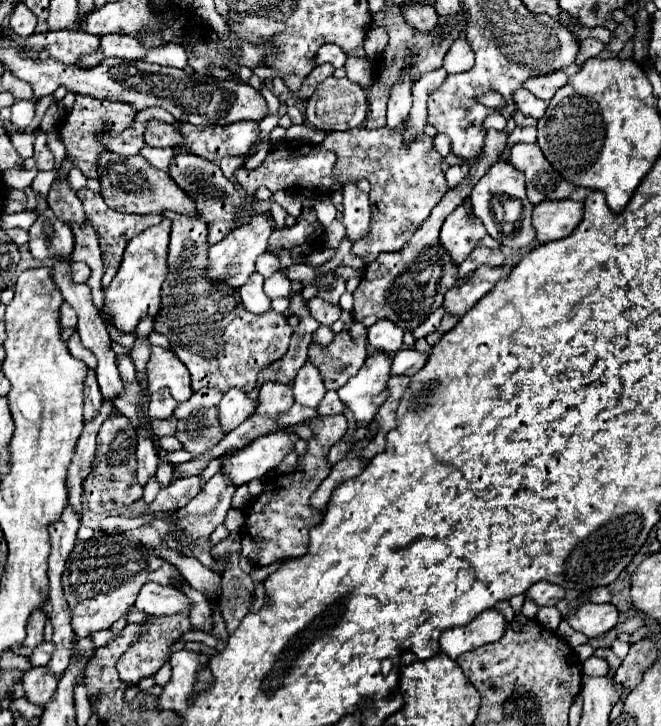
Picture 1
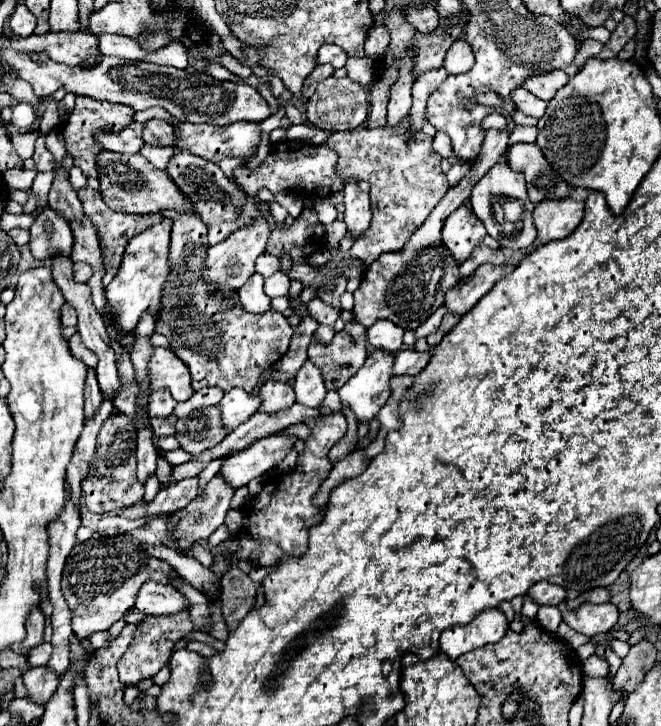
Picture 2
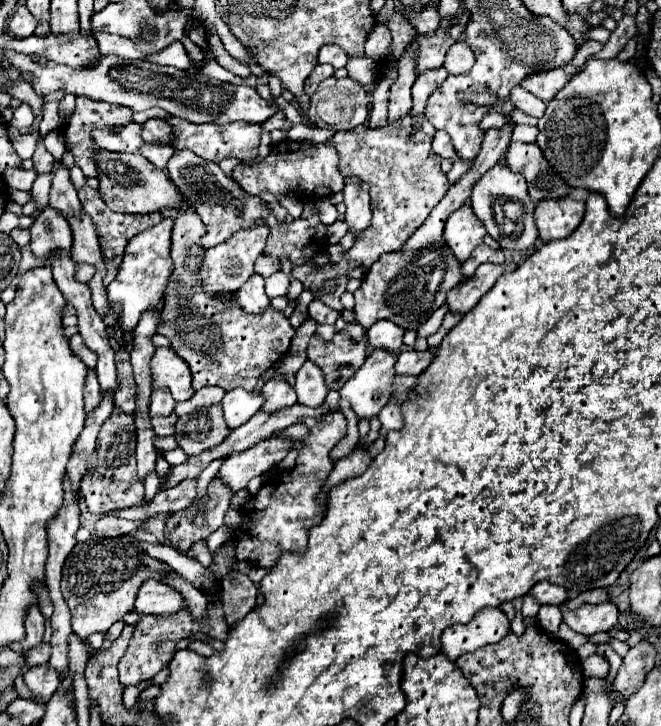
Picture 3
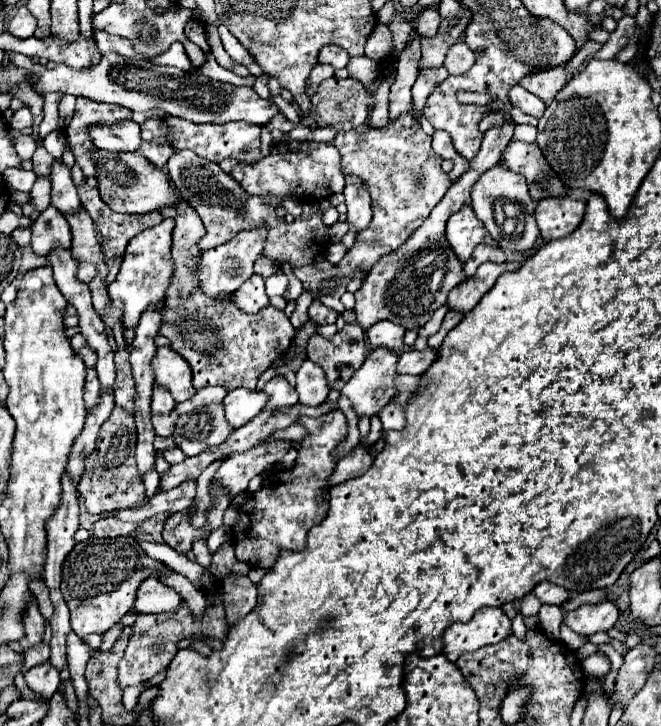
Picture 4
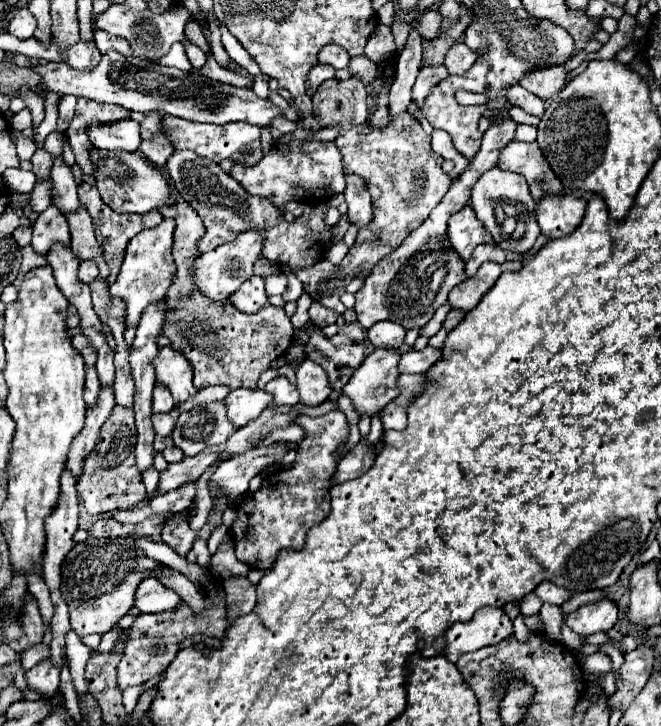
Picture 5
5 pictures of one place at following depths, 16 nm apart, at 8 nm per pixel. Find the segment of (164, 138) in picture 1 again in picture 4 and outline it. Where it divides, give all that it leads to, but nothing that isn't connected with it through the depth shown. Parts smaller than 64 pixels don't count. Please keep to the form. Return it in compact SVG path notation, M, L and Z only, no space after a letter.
M156 116L148 118L142 124L142 140L146 140L146 142L152 142L156 138L166 138L168 140L168 134L170 134L170 128L166 126L164 120L160 120Z

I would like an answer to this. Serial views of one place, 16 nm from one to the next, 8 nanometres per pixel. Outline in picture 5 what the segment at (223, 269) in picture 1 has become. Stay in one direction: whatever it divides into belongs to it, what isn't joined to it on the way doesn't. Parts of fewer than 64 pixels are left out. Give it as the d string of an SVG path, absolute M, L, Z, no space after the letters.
M252 230L252 232L240 232L236 240L222 244L220 248L214 248L212 252L204 252L196 260L196 288L206 294L212 300L226 300L230 294L234 294L242 282L246 282L252 276L252 266L256 258L260 256L264 248L264 232L262 230Z

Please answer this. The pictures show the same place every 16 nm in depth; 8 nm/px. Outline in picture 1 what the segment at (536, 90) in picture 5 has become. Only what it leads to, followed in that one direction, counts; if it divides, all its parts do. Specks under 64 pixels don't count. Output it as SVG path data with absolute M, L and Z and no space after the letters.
M556 70L556 72L552 72L552 74L544 74L544 76L534 76L534 78L530 78L530 80L524 84L524 88L530 90L536 98L540 98L540 100L544 100L544 102L550 102L550 98L554 96L554 92L556 92L560 86L564 86L566 82L568 82L566 72Z

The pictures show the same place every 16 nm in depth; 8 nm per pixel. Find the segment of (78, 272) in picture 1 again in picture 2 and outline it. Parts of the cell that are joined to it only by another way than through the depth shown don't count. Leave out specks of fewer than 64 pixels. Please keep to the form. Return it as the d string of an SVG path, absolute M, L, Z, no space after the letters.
M76 262L72 268L74 268L74 280L76 282L88 282L88 278L92 276L92 268L84 262Z

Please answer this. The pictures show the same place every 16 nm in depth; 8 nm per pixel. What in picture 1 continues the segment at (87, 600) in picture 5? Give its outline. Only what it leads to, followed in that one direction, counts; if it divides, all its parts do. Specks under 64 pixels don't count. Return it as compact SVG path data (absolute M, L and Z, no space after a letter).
M98 534L90 540L80 540L70 552L62 574L64 594L72 610L74 634L82 638L96 630L110 628L132 608L140 588L150 580L164 586L184 584L184 576L174 564L148 552L148 546L134 542L134 536L130 534Z

